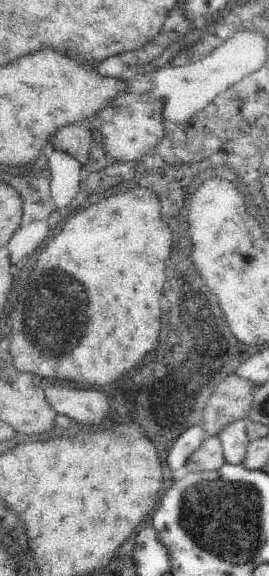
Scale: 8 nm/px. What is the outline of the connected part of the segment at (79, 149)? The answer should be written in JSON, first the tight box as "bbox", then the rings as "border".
{"bbox":[52,123,92,167],"border":[[[74,123],[70,127],[64,127],[52,137],[54,151],[62,151],[72,155],[82,167],[86,167],[88,161],[88,145],[92,143],[92,131],[82,127],[80,123]]]}

